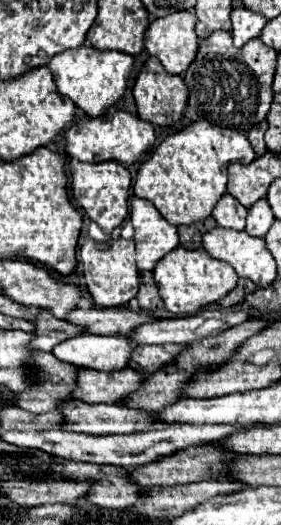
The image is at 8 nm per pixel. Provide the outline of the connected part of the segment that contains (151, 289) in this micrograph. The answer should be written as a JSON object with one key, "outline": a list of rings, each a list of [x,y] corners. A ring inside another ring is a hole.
{"outline":[[[142,272],[142,286],[140,286],[140,292],[138,292],[136,300],[138,300],[142,310],[146,310],[146,312],[156,310],[156,306],[160,302],[160,294],[158,294],[156,282],[152,278],[152,272]]]}

